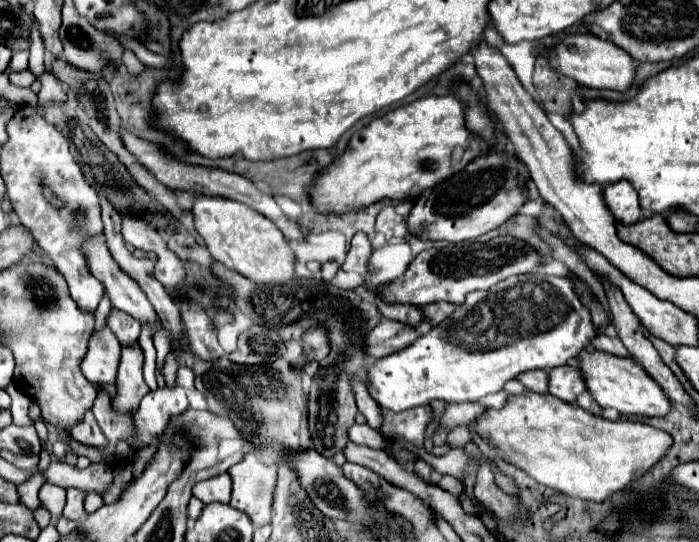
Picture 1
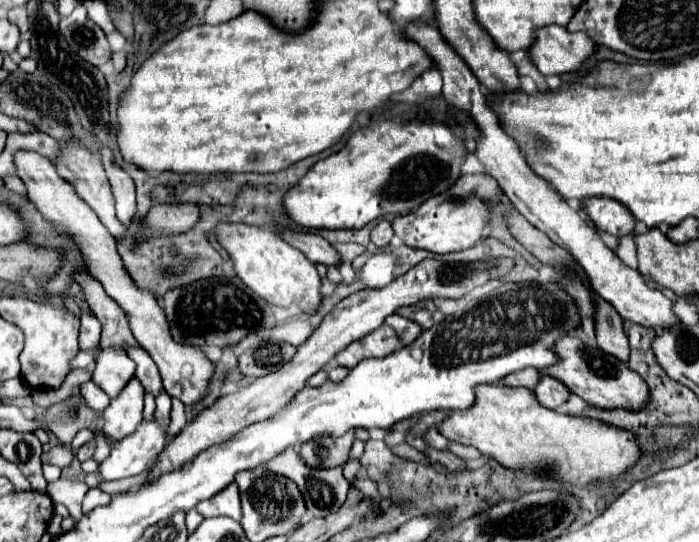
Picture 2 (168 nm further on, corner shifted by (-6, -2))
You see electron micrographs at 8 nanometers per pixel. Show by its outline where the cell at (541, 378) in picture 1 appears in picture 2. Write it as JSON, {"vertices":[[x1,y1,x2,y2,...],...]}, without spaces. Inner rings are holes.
{"vertices":[[532,368,518,370,516,374,508,374,508,378,504,378,506,386,524,386,530,390,536,388,536,382,540,382,540,372,532,370]]}

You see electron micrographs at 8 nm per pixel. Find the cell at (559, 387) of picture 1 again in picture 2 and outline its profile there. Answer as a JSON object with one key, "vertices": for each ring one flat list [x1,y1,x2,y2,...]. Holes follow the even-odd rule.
{"vertices":[[542,376,542,380,534,388,534,394,536,394,538,402,550,410,560,408,570,398,570,390,552,376]]}

